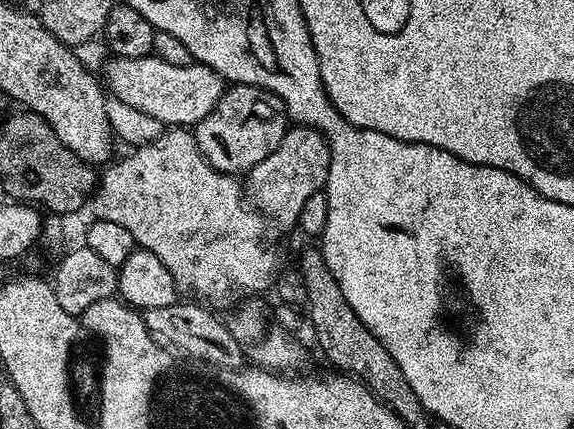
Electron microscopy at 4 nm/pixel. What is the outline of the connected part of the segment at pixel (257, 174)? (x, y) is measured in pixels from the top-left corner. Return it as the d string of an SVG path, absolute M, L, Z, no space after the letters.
M291 125L276 152L264 156L264 160L260 160L260 164L253 166L245 175L245 197L252 203L253 209L269 219L275 227L278 225L282 230L293 231L305 202L325 191L329 167L330 145L322 131L313 130L310 126Z

